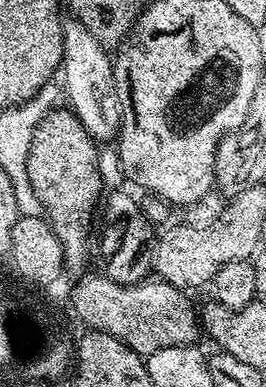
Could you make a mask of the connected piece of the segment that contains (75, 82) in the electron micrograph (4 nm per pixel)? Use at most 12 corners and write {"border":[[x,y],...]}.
{"border":[[79,19],[64,26],[67,106],[93,141],[122,110],[109,52]]}

